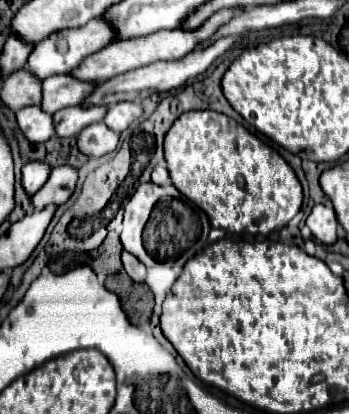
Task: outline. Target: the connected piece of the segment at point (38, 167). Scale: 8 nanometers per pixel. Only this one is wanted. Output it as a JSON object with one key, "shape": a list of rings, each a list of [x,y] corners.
{"shape":[[[28,161],[22,167],[22,185],[24,185],[24,189],[30,195],[34,195],[48,181],[50,171],[52,171],[52,167],[46,161]]]}

